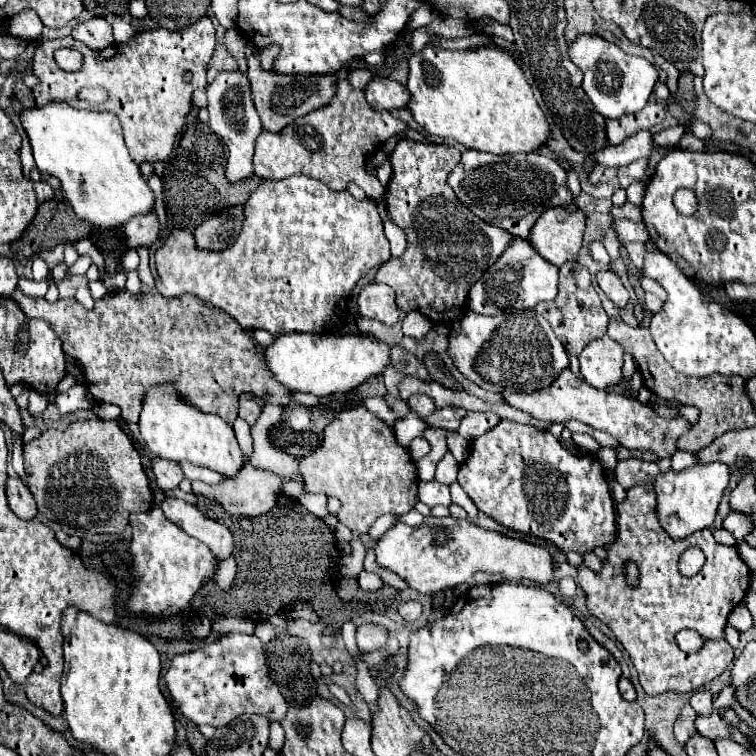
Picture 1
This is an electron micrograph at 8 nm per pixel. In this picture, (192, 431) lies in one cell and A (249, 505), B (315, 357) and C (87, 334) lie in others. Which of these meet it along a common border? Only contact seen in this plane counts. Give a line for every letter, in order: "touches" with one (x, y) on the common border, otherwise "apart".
A: touches (238, 472)
B: apart
C: touches (183, 398)

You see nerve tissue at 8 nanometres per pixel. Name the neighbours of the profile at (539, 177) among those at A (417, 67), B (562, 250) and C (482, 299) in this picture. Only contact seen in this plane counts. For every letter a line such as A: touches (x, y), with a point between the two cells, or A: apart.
A: touches (501, 153)
B: touches (541, 215)
C: touches (520, 236)

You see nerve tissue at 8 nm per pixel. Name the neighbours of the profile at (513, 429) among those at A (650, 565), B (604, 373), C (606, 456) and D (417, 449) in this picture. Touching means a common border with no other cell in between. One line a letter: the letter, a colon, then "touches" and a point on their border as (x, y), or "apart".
A: touches (616, 525)
B: apart
C: touches (600, 463)
D: apart

